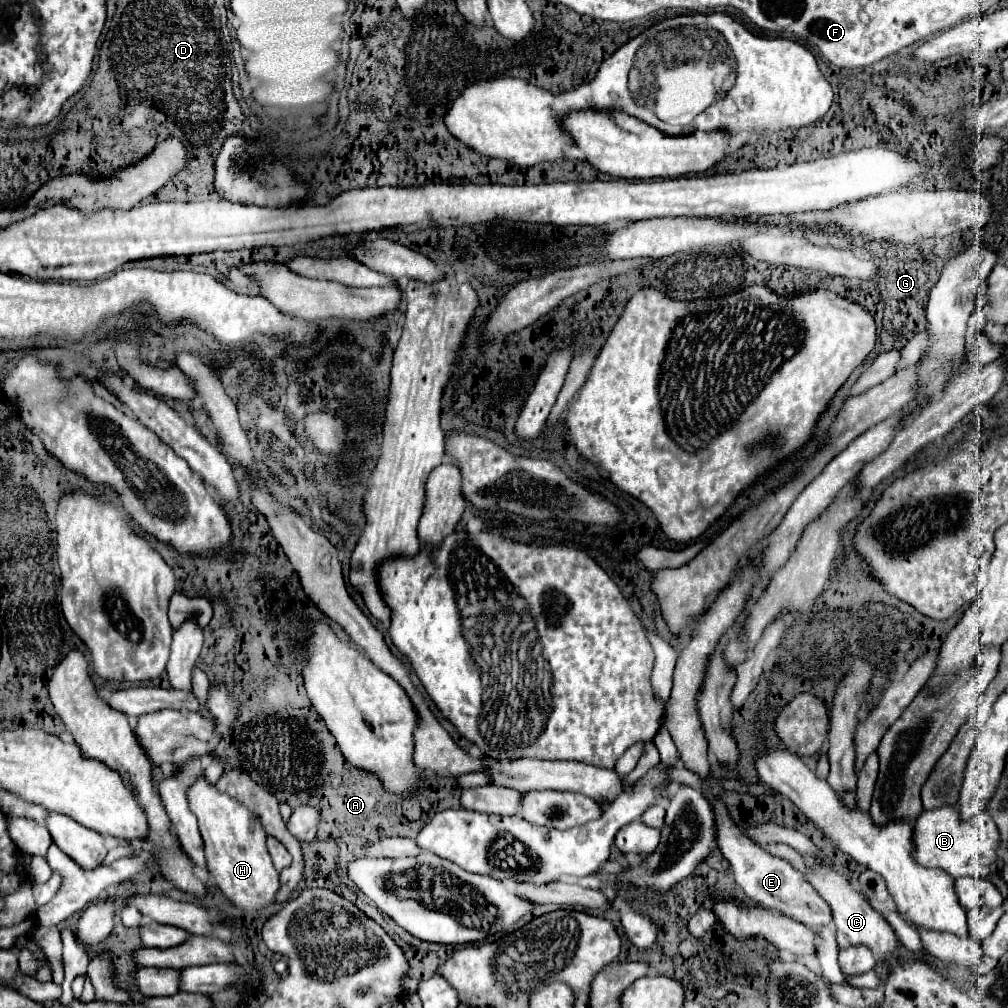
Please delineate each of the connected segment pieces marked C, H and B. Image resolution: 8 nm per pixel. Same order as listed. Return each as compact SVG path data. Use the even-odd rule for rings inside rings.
M808 860L808 864L812 866L812 870L808 874L808 882L818 890L818 894L832 908L838 948L844 950L844 948L848 948L848 944L864 944L866 948L872 948L876 962L882 964L886 968L886 974L890 976L896 970L896 964L900 964L900 960L904 960L900 954L900 942L898 942L894 930L890 928L890 924L884 920L884 916L880 912L876 912L870 906L870 902L864 898L864 894L860 894L858 890L854 890L850 886L848 876L844 876L840 870L836 870L834 866L820 866L812 860Z
M198 778L188 790L188 800L190 810L198 818L208 872L216 880L216 886L222 890L222 894L242 912L260 912L274 904L280 890L280 874L266 850L266 834L260 826L260 820L250 814L244 804L224 792L218 792L216 786L210 786L204 778Z
M942 806L932 812L922 812L920 820L914 824L912 836L914 860L924 868L940 868L952 878L976 876L980 868L990 866L996 860L996 850L1000 846L1000 834L996 824L990 822L988 812L980 812L970 822L960 822L958 810L954 806Z

